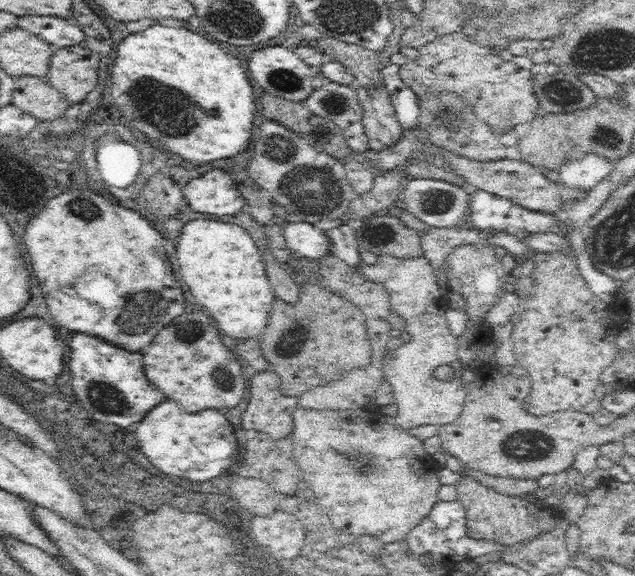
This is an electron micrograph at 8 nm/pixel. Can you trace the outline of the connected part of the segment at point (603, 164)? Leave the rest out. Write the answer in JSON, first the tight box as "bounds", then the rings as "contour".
{"bounds":[556,151,617,189],"contour":[[[594,151],[580,155],[580,159],[564,159],[558,167],[556,176],[562,183],[570,186],[584,186],[592,189],[604,176],[616,172],[617,160]]]}

